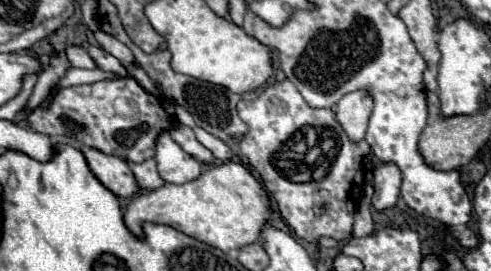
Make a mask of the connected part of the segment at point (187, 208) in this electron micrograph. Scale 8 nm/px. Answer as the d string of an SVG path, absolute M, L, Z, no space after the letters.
M227 161L219 167L205 169L195 181L183 185L165 183L155 191L135 195L125 207L123 219L135 237L143 237L143 223L161 223L227 253L255 243L269 215L269 197L261 181L255 179L241 163Z

